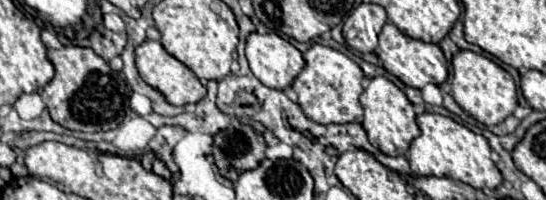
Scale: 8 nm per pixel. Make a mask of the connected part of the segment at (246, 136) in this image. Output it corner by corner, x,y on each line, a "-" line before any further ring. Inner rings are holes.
250,124
228,126
214,134
212,156
220,174
236,182
242,172
254,170
266,158
266,140

